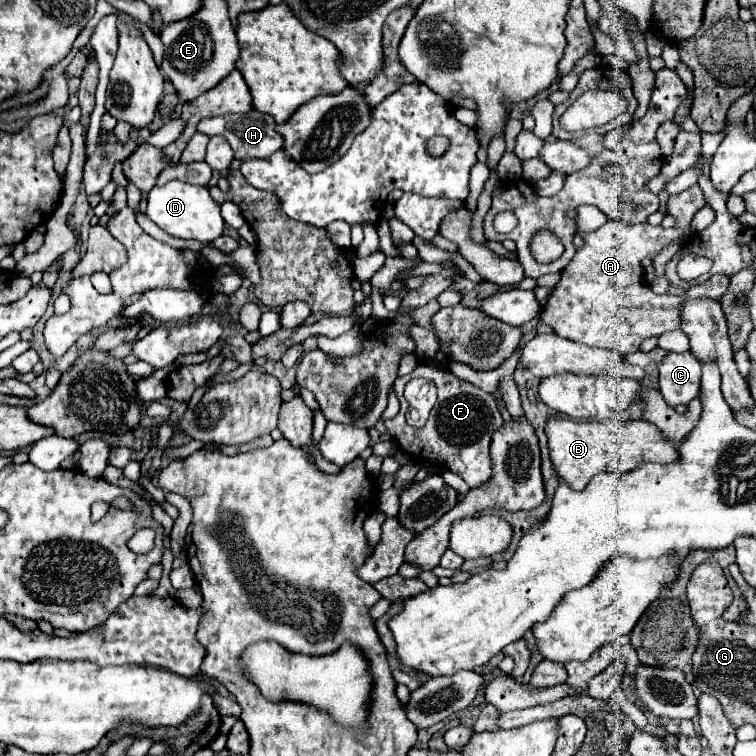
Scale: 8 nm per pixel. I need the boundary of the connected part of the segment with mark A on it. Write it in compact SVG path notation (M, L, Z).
M693 185L687 191L671 195L668 199L667 208L677 219L677 227L673 229L609 221L597 231L579 233L585 243L563 269L561 281L553 289L540 314L540 320L547 323L559 337L609 349L619 355L637 351L639 345L649 337L661 337L667 331L679 329L683 297L655 295L643 281L641 259L651 259L665 245L677 241L683 231L687 231L695 211L699 211L703 205L705 197L701 187Z

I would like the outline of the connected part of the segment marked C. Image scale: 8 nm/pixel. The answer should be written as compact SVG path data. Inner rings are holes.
M667 353L659 365L659 391L671 405L687 405L699 395L701 363L691 353Z

